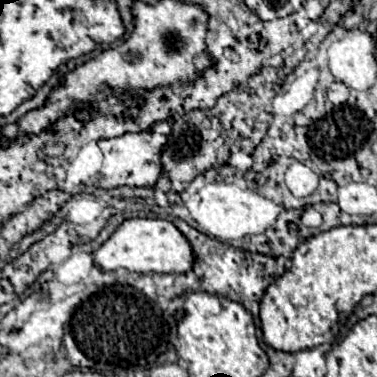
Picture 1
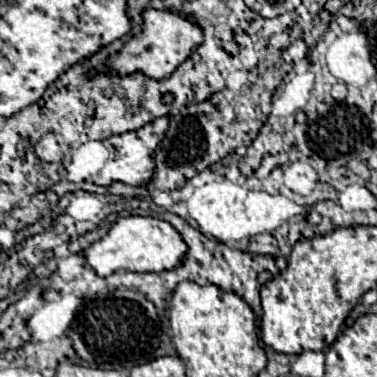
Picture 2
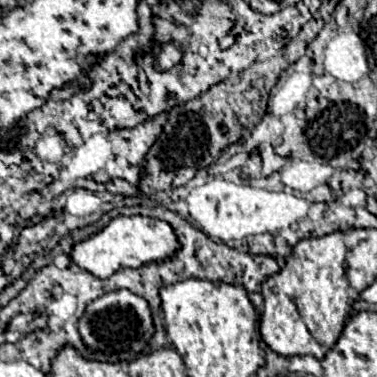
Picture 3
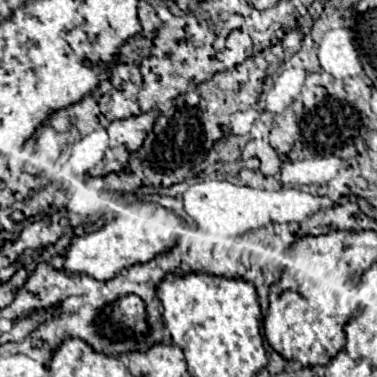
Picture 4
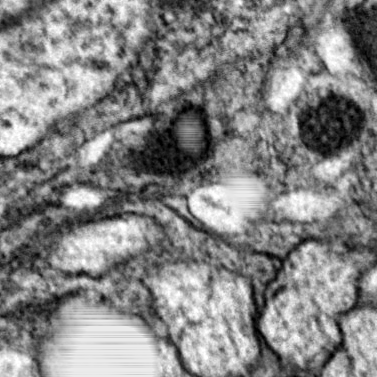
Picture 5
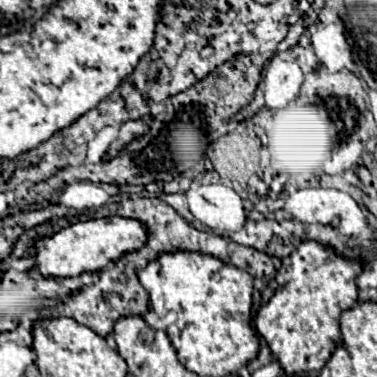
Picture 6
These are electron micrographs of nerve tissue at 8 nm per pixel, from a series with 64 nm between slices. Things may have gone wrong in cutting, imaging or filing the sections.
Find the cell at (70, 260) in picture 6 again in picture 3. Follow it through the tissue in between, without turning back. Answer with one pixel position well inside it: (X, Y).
(128, 242)

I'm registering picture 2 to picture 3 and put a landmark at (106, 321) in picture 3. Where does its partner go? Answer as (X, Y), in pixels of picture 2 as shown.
(106, 321)

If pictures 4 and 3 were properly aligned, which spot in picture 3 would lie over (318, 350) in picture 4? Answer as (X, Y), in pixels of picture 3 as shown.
(314, 348)

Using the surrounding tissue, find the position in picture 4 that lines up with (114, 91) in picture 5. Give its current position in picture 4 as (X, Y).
(110, 89)

